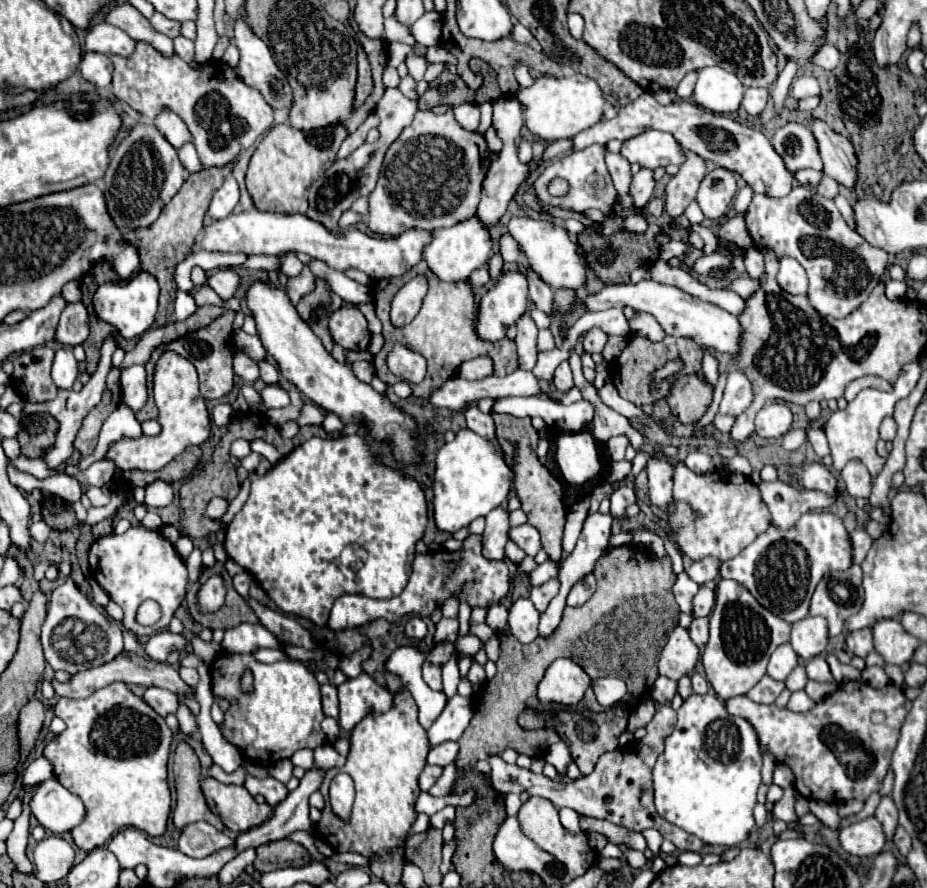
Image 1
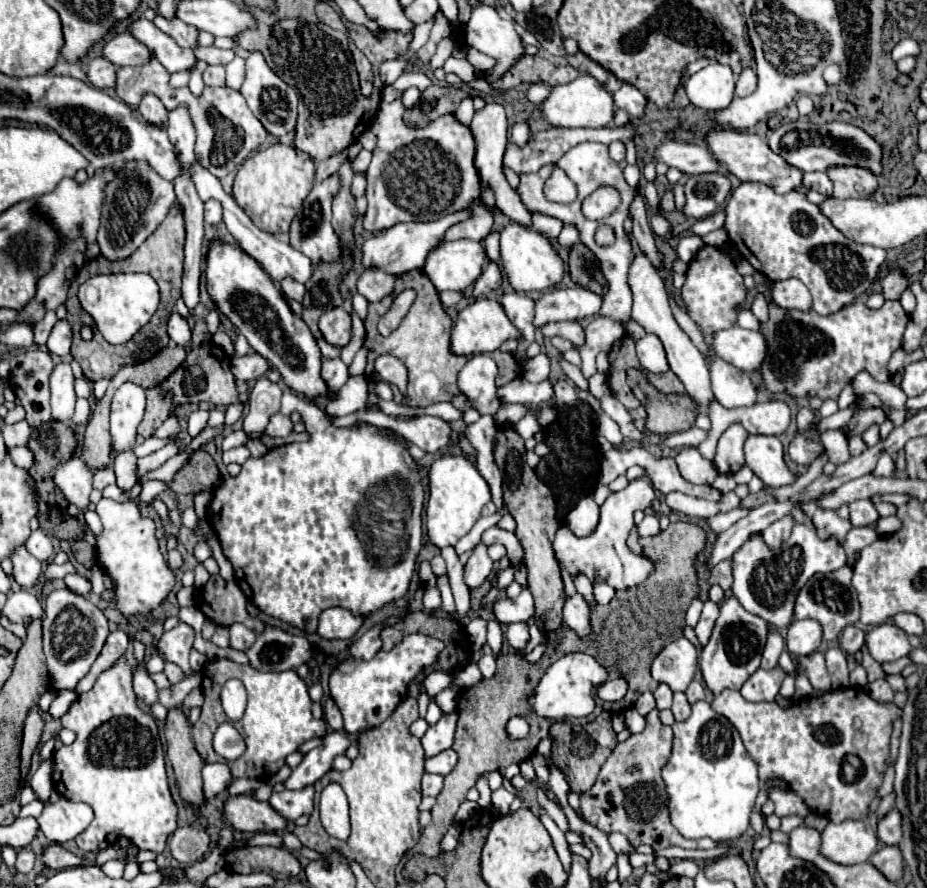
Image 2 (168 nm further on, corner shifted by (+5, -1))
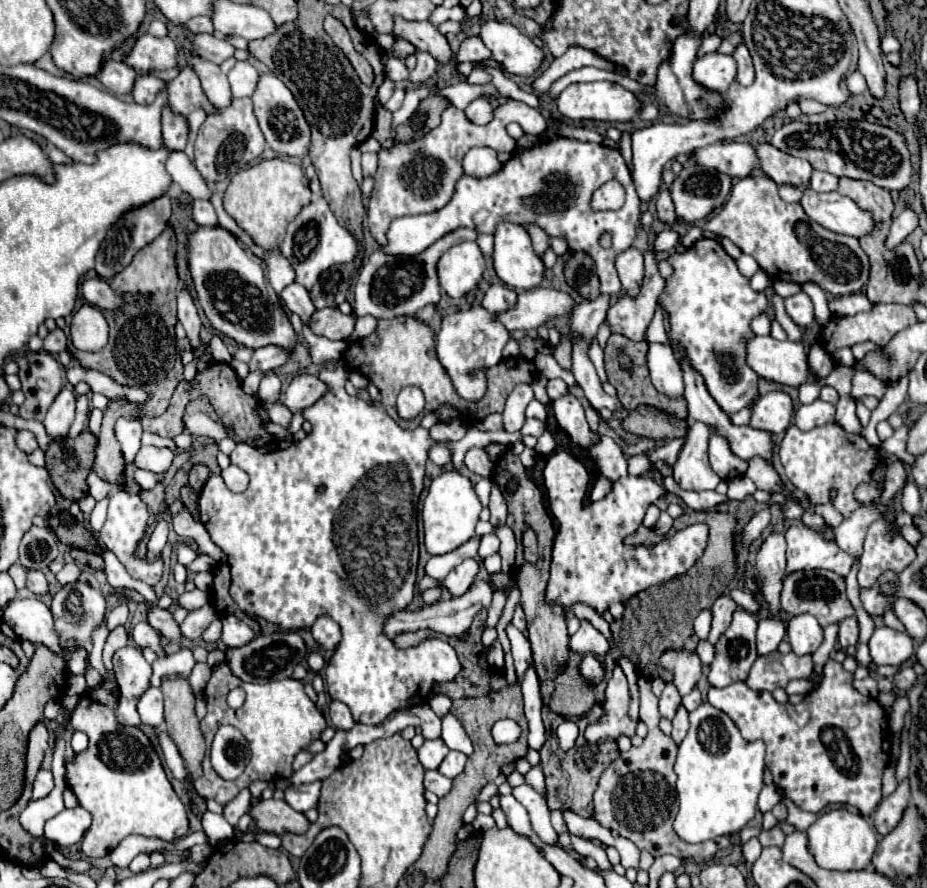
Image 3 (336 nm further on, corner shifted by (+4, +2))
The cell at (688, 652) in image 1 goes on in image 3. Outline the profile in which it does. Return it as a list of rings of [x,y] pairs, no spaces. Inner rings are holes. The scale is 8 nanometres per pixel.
[[[669,649],[659,657],[659,665],[673,675],[673,683],[681,695],[687,695],[701,677],[701,661],[695,651]]]

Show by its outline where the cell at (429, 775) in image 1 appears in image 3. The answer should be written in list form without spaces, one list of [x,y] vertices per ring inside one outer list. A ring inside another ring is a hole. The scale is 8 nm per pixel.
[[[425,771],[425,789],[435,793],[437,797],[443,797],[449,793],[451,781],[445,775],[441,775],[439,771]]]

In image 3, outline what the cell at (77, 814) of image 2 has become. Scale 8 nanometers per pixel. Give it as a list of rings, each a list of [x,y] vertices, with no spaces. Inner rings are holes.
[[[83,807],[63,809],[59,815],[55,815],[45,823],[45,837],[57,843],[59,847],[71,847],[77,841],[81,841],[89,825],[91,825],[91,815]]]

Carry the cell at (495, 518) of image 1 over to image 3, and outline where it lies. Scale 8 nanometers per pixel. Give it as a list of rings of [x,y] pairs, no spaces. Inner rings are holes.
[[[465,559],[445,577],[443,585],[453,593],[453,597],[459,597],[473,585],[477,573],[479,573],[479,563],[475,559]]]

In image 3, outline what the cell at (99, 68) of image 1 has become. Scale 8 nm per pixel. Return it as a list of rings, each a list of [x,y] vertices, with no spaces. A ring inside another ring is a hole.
[[[107,59],[101,65],[101,71],[97,73],[97,79],[107,87],[109,93],[113,95],[123,95],[129,93],[133,89],[135,83],[135,69],[131,69],[129,65],[125,65],[123,61],[113,61]]]

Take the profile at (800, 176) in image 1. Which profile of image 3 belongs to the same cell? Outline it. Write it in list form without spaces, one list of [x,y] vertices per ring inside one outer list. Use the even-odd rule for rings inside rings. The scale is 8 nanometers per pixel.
[[[813,171],[809,187],[813,191],[835,191],[837,189],[837,177],[825,171]]]

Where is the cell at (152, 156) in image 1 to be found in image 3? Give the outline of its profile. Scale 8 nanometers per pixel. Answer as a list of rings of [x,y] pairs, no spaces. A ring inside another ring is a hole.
[[[165,193],[149,203],[145,203],[143,207],[135,207],[135,209],[129,209],[121,215],[121,219],[117,219],[109,231],[107,231],[107,237],[105,241],[101,243],[99,247],[99,253],[95,257],[95,271],[99,273],[99,277],[113,277],[117,275],[117,271],[123,271],[131,259],[135,257],[135,253],[145,247],[147,243],[151,243],[165,227],[167,227],[167,221],[171,217],[171,197]]]

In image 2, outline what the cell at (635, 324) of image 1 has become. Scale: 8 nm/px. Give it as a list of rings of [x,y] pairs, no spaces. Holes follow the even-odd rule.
[[[646,334],[642,340],[638,340],[636,352],[638,352],[638,360],[646,372],[664,374],[670,370],[670,366],[666,362],[664,346],[662,346],[660,338],[656,338],[654,334]]]

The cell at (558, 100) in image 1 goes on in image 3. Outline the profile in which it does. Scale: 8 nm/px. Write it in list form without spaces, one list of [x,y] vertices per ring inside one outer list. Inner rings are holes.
[[[611,81],[573,83],[557,97],[557,109],[567,119],[595,119],[609,123],[625,123],[637,115],[637,97]]]

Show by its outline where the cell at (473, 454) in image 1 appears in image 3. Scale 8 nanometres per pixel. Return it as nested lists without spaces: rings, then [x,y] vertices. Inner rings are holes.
[[[445,471],[437,475],[431,485],[429,493],[423,501],[423,525],[425,525],[425,547],[431,555],[443,555],[457,549],[461,543],[475,535],[475,525],[481,513],[481,501],[475,493],[475,487],[467,475],[461,471]]]

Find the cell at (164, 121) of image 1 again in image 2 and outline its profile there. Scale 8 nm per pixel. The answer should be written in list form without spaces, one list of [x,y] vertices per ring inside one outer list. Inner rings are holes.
[[[144,94],[144,98],[140,100],[140,106],[138,106],[140,114],[144,116],[146,122],[154,124],[154,126],[168,126],[166,120],[168,120],[168,110],[164,108],[164,104],[160,102],[160,98],[156,98],[154,94]]]

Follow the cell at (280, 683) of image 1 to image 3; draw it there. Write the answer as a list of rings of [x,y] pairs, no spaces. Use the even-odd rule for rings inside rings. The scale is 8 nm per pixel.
[[[227,663],[217,665],[217,669],[213,669],[211,679],[205,687],[205,701],[207,701],[207,715],[201,719],[201,731],[205,737],[207,747],[213,741],[215,731],[223,725],[235,725],[245,739],[249,741],[251,747],[251,761],[245,767],[245,773],[239,779],[233,781],[225,781],[221,779],[215,769],[211,767],[209,761],[209,753],[203,759],[203,775],[201,779],[193,781],[195,793],[201,797],[213,797],[215,801],[219,801],[221,805],[229,803],[243,787],[247,787],[251,781],[277,781],[283,777],[289,777],[293,773],[291,763],[295,759],[295,755],[313,739],[319,739],[319,733],[327,727],[323,713],[315,707],[315,703],[307,697],[303,683],[297,679],[283,679],[283,681],[269,681],[265,685],[257,685],[257,683],[245,683],[239,677],[235,677],[229,669]],[[231,687],[243,687],[247,693],[247,699],[243,703],[241,709],[233,711],[227,707],[227,691]]]

